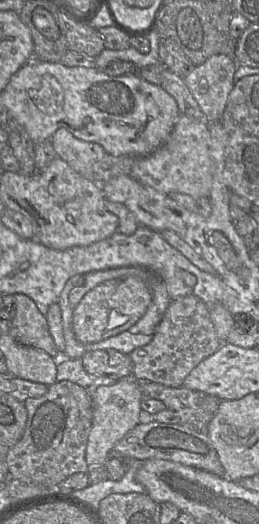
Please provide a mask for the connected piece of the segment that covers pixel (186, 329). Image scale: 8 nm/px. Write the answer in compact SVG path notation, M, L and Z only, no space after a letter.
M196 296L177 298L170 302L152 340L128 355L132 361L132 378L182 387L188 374L222 344L211 320L210 308Z

